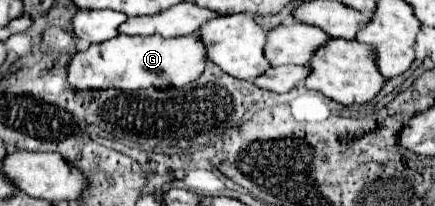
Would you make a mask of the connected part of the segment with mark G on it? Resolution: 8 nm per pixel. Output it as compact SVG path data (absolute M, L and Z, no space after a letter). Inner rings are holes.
M197 33L171 39L165 39L161 35L117 35L109 41L91 45L83 53L75 53L67 63L67 79L75 89L167 89L195 81L203 73L205 61L205 47Z

